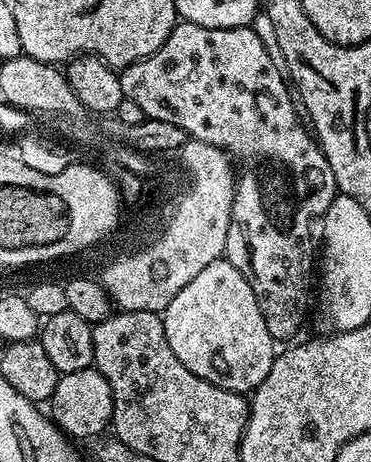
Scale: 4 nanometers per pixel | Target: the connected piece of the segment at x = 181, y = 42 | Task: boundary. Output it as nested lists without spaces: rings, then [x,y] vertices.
[[[179,22],[175,24],[173,30],[168,34],[168,38],[152,55],[126,65],[125,68],[121,69],[120,75],[122,77],[123,97],[129,103],[131,100],[142,111],[143,117],[174,124],[180,130],[184,130],[187,137],[204,142],[211,148],[224,150],[225,155],[231,161],[238,160],[238,168],[236,164],[238,177],[234,182],[234,201],[230,207],[231,222],[228,226],[224,256],[232,266],[236,266],[236,270],[240,270],[246,275],[248,286],[252,286],[252,290],[256,294],[256,302],[260,306],[262,317],[268,326],[268,334],[276,342],[290,339],[293,341],[295,339],[293,336],[305,326],[306,315],[310,312],[310,291],[316,288],[316,233],[319,231],[320,221],[325,217],[328,208],[332,206],[334,197],[338,192],[338,183],[332,174],[332,166],[328,166],[328,158],[322,153],[322,147],[318,145],[317,139],[311,135],[303,121],[303,125],[298,121],[299,109],[296,107],[291,85],[288,83],[283,69],[278,68],[276,62],[272,62],[272,58],[268,58],[268,50],[264,50],[264,42],[260,42],[260,38],[254,33],[253,27],[205,28],[199,24]]]

